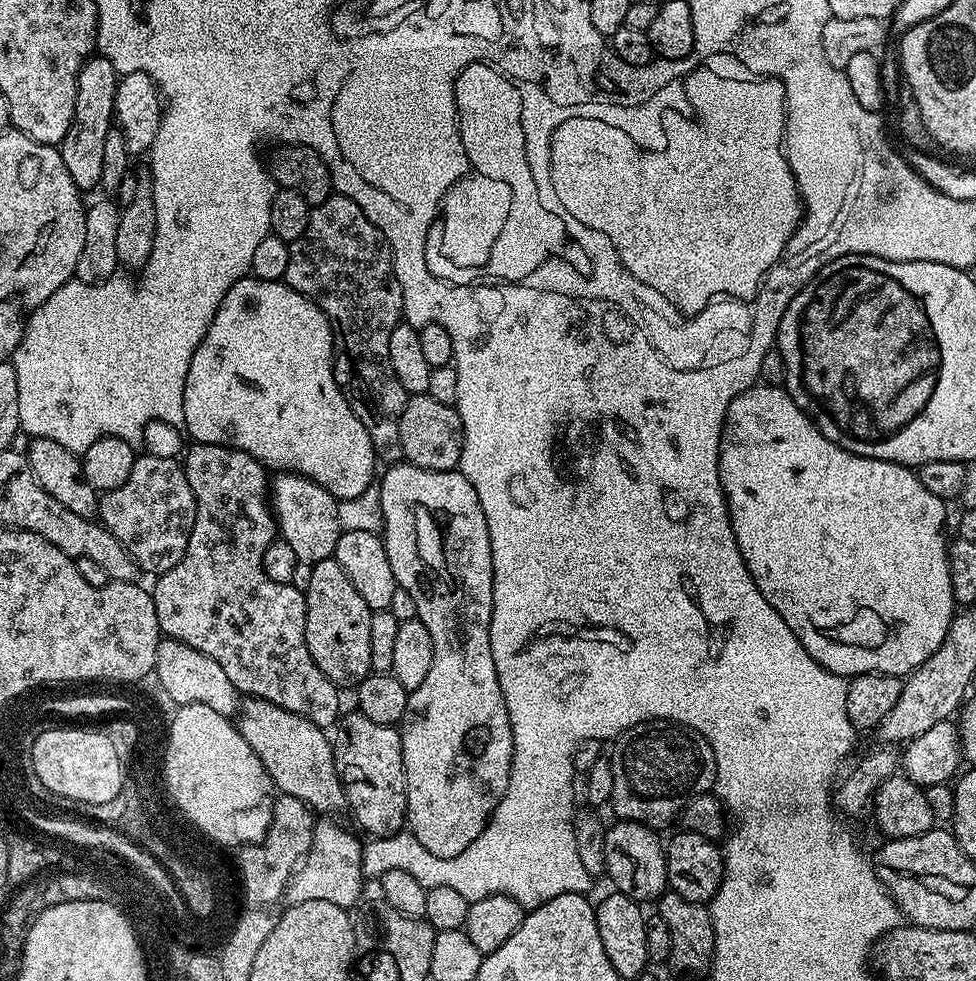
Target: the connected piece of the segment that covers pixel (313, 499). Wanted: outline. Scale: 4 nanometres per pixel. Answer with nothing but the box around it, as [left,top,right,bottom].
[270,474,342,566]

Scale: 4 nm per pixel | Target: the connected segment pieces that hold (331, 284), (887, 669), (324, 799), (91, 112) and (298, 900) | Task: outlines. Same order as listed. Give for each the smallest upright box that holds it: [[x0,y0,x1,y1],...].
[[283,194,410,466],[720,382,958,678],[238,698,345,814],[58,55,118,194],[286,818,366,910]]

